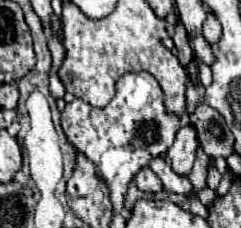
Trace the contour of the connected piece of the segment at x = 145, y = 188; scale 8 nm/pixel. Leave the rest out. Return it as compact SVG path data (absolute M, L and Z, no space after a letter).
M142 168L136 178L134 178L136 186L142 190L142 192L160 192L162 190L162 182L160 178L150 170L150 168Z

